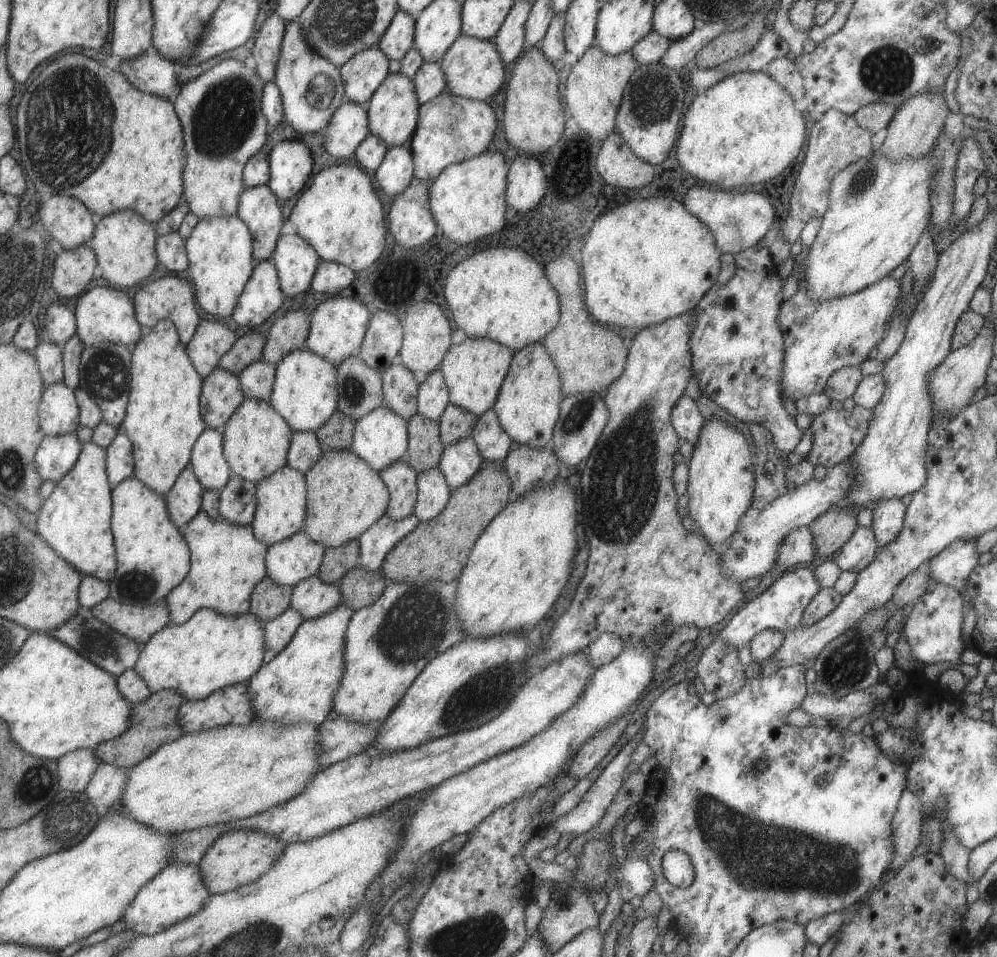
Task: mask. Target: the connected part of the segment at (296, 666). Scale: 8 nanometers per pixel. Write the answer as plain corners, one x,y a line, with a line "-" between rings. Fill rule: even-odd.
341,603
320,618
303,620
286,648
270,663
264,663
248,682
256,720
278,724
308,722
320,727
329,719
334,696
344,675
344,636
352,616
352,610

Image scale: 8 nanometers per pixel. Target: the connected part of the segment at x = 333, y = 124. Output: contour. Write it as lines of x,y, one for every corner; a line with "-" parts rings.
344,100
326,125
324,148
334,158
350,158
370,133
367,112
359,104

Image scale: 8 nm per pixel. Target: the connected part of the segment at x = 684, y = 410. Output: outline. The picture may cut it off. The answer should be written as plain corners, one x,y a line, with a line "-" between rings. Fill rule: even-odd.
686,394
682,395
672,407
670,418
679,438
684,437
694,446
698,442
699,432
705,421
696,407
696,401

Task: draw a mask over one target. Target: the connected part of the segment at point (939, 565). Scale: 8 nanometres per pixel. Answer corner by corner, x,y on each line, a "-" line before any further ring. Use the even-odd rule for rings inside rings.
958,539
957,541
951,542
941,553
932,557
929,561
931,581
953,586
963,594
962,590
965,589
970,573
978,565
980,555
981,553
979,553
977,547
977,539

